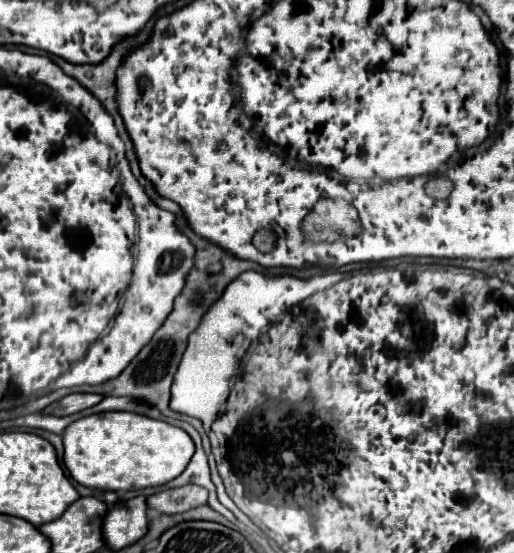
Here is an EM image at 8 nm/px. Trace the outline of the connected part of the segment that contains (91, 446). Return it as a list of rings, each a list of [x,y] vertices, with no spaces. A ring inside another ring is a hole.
[[[104,412],[72,422],[64,432],[64,464],[70,476],[96,490],[154,488],[180,476],[194,454],[192,438],[178,426],[134,412]]]

